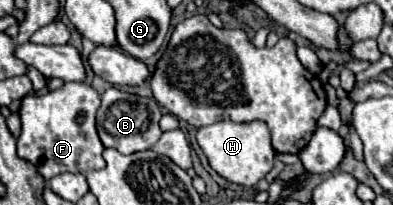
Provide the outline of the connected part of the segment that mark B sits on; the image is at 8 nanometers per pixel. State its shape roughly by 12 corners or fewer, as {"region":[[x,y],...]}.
{"region":[[112,86],[98,136],[122,154],[160,138],[158,102]]}

